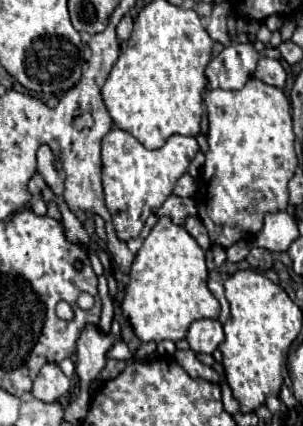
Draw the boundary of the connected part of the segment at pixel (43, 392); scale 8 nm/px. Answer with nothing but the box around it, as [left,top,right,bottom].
[33,363,69,401]

